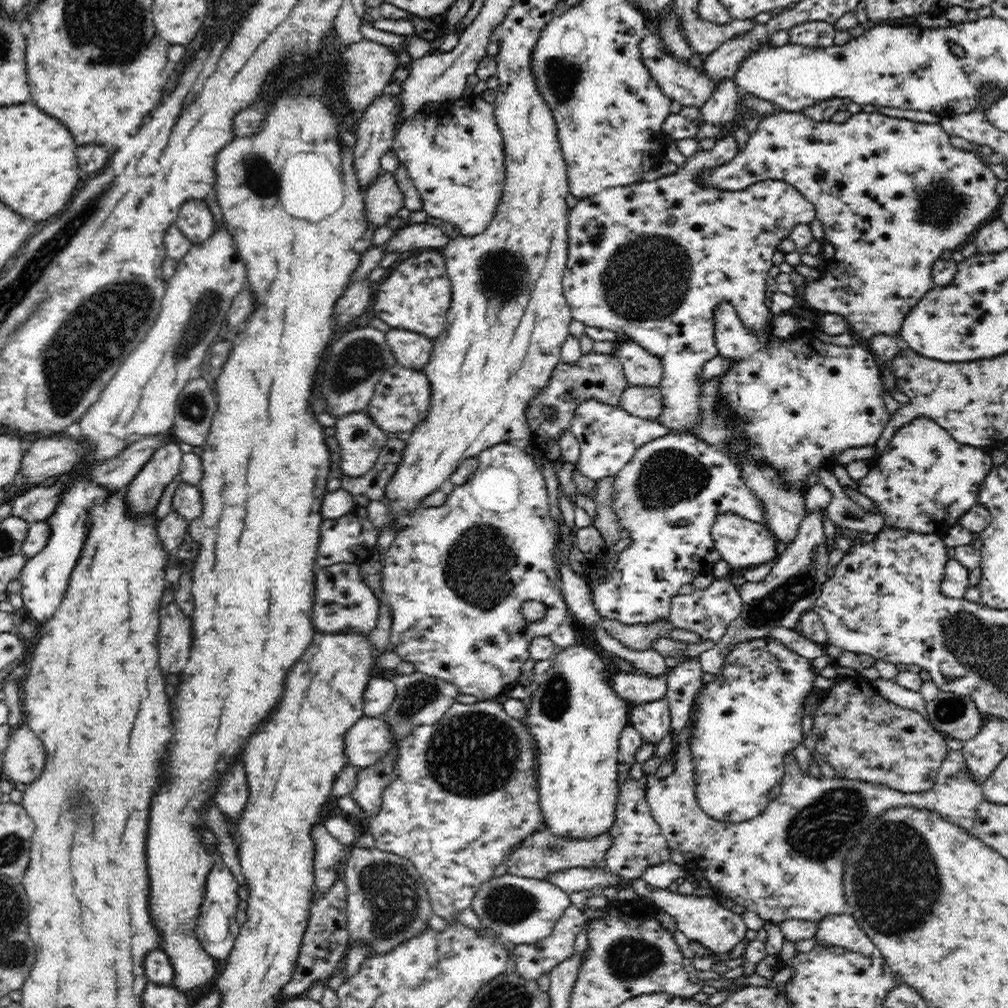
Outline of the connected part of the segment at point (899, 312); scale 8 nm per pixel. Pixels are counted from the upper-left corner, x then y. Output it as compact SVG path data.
M780 111L779 113L767 116L758 123L758 128L754 134L749 136L748 144L742 152L730 160L724 166L704 174L702 179L710 185L724 191L746 190L760 182L774 180L783 181L800 191L816 210L816 219L824 227L824 237L832 244L835 252L834 256L826 261L824 270L820 278L809 280L804 290L804 298L807 304L818 313L838 314L848 321L851 335L859 344L869 347L870 340L879 334L888 336L898 336L907 314L920 302L926 293L935 288L933 266L940 259L946 250L955 252L961 250L964 244L972 240L976 230L983 224L998 218L1001 208L1001 196L996 193L996 185L999 179L994 172L987 166L976 151L960 150L950 143L950 135L937 124L927 122L916 122L906 118L896 118L882 114L880 112L864 112L852 116L844 123L830 121L814 122L811 118L798 112Z

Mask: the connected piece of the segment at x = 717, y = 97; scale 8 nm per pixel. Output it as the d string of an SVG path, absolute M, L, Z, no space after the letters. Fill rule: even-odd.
M733 79L716 84L715 93L702 105L700 123L708 123L721 130L734 120L741 94Z

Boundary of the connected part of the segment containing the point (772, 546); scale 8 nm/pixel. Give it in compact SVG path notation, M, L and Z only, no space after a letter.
M718 512L712 522L710 536L714 548L720 553L721 559L732 568L755 567L764 562L772 562L776 558L777 539L766 528L764 523L752 522L735 512Z

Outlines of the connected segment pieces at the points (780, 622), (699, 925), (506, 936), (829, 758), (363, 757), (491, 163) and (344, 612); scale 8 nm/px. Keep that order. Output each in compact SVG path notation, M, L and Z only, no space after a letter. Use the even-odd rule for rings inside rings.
M818 506L818 508L812 508L807 512L806 518L800 523L799 533L796 535L794 542L791 542L786 551L776 561L775 565L770 569L770 574L760 580L757 583L744 581L742 585L737 589L742 599L742 610L738 618L734 619L734 622L730 622L726 635L714 645L710 650L702 652L700 654L700 663L702 663L702 669L705 673L716 674L720 671L720 668L724 665L725 655L730 650L734 649L734 645L737 643L760 639L768 636L772 630L776 627L784 627L790 630L796 630L797 624L800 622L800 617L813 608L816 598L820 596L822 585L829 579L829 569L826 567L828 564L828 550L826 549L826 536L824 535L824 521L826 519L825 507Z
M641 878L634 882L634 887L637 895L648 896L648 899L654 901L654 906L658 907L659 910L668 912L676 920L677 930L683 932L686 938L696 940L714 952L715 957L712 956L712 958L694 957L691 962L695 968L710 970L716 960L723 960L726 963L728 952L746 936L747 927L742 919L742 914L725 908L719 901L715 901L707 895L701 898L694 893L681 894L667 889L658 889L644 882Z
M508 872L498 877L493 875L486 882L482 882L478 886L478 892L474 894L474 899L471 903L471 908L478 916L482 926L496 935L502 942L510 943L514 946L533 945L552 934L555 922L564 914L564 910L568 906L571 906L569 894L556 887L556 885L544 879L516 876Z
M842 672L836 686L826 693L815 712L811 734L814 738L814 752L834 769L839 778L885 784L905 793L920 793L932 788L949 749L944 741L946 736L928 722L925 714L900 708L881 698L871 681L853 672Z
M362 717L344 734L347 765L368 767L376 765L390 750L392 733L382 718Z
M461 96L434 106L429 114L416 113L394 134L392 151L408 169L422 197L423 211L454 226L464 237L482 234L488 228L504 193L504 140L494 109L494 104L480 96Z
M340 563L315 570L311 617L316 633L370 636L378 626L379 610L378 596L367 585L358 564Z

